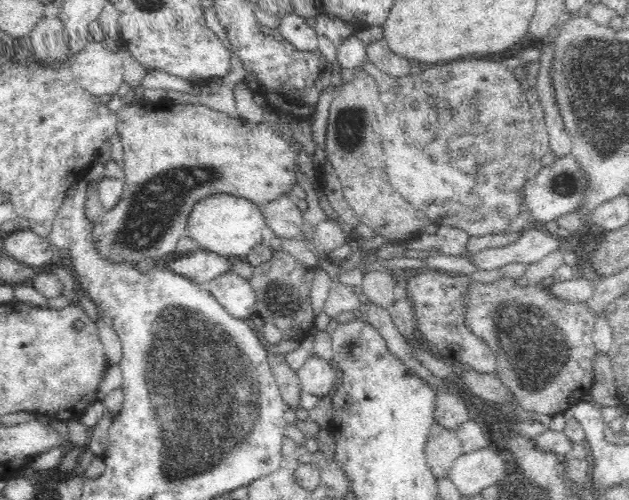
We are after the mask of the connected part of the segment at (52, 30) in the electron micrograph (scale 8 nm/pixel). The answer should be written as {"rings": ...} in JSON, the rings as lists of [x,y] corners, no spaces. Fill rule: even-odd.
{"rings":[[[61,16],[56,18],[43,17],[35,23],[33,31],[29,33],[26,45],[34,60],[46,65],[63,63],[69,55],[67,34]]]}

